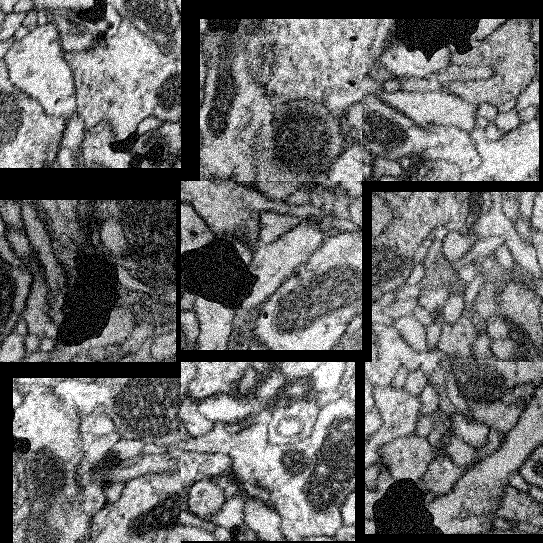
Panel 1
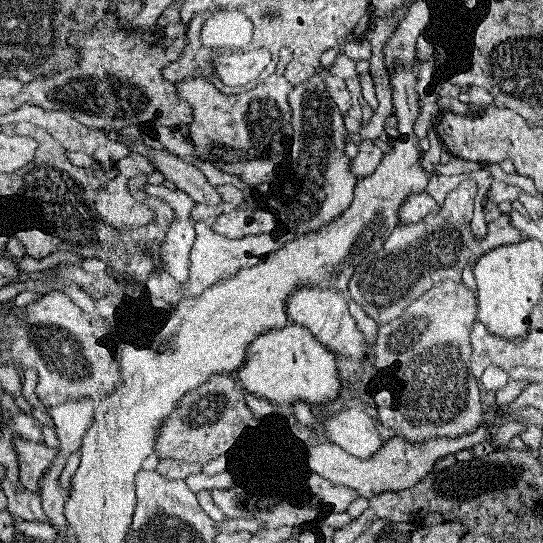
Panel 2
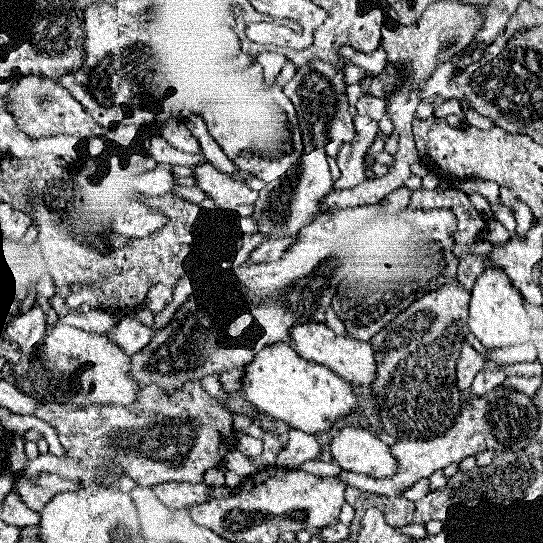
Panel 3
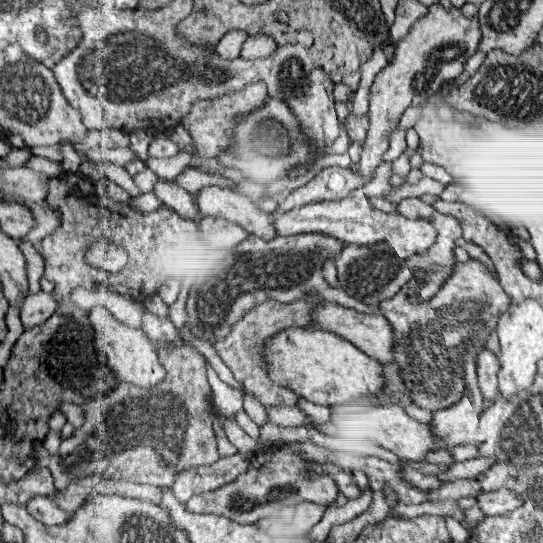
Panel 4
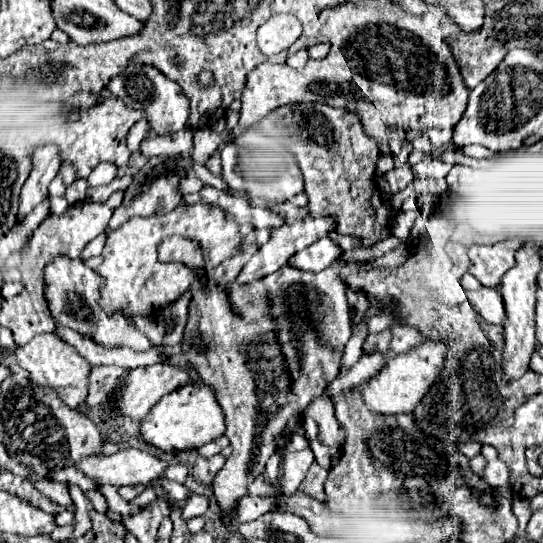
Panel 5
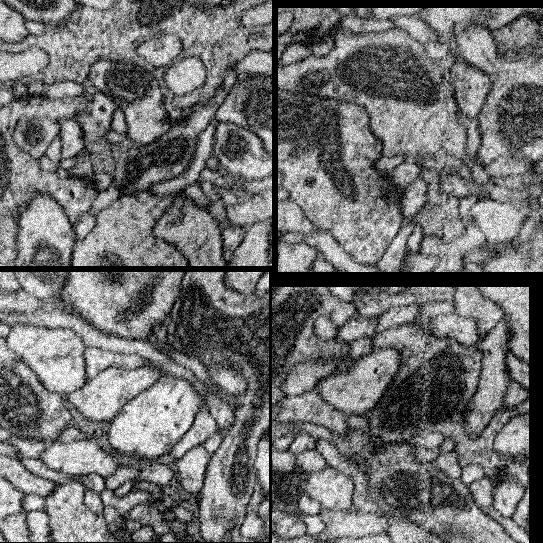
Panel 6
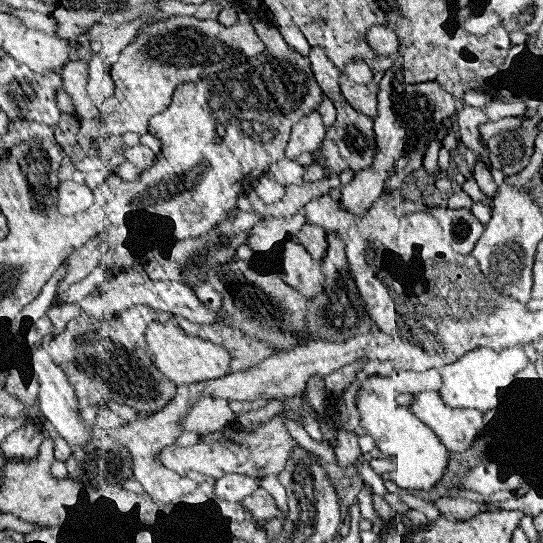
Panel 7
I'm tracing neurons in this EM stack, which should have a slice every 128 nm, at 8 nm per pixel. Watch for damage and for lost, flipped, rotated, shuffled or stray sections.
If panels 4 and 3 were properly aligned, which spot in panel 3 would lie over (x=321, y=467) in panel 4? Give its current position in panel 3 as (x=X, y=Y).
(x=318, y=502)

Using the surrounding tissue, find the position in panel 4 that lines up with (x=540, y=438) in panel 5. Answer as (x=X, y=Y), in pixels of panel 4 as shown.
(x=2, y=438)

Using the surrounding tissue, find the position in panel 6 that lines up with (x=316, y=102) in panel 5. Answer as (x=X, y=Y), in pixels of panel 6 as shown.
(x=311, y=100)

